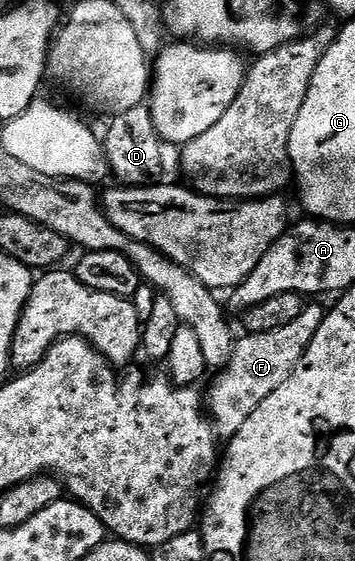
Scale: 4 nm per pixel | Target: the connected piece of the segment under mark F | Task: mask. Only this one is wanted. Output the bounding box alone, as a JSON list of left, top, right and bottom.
[208,304,326,440]

